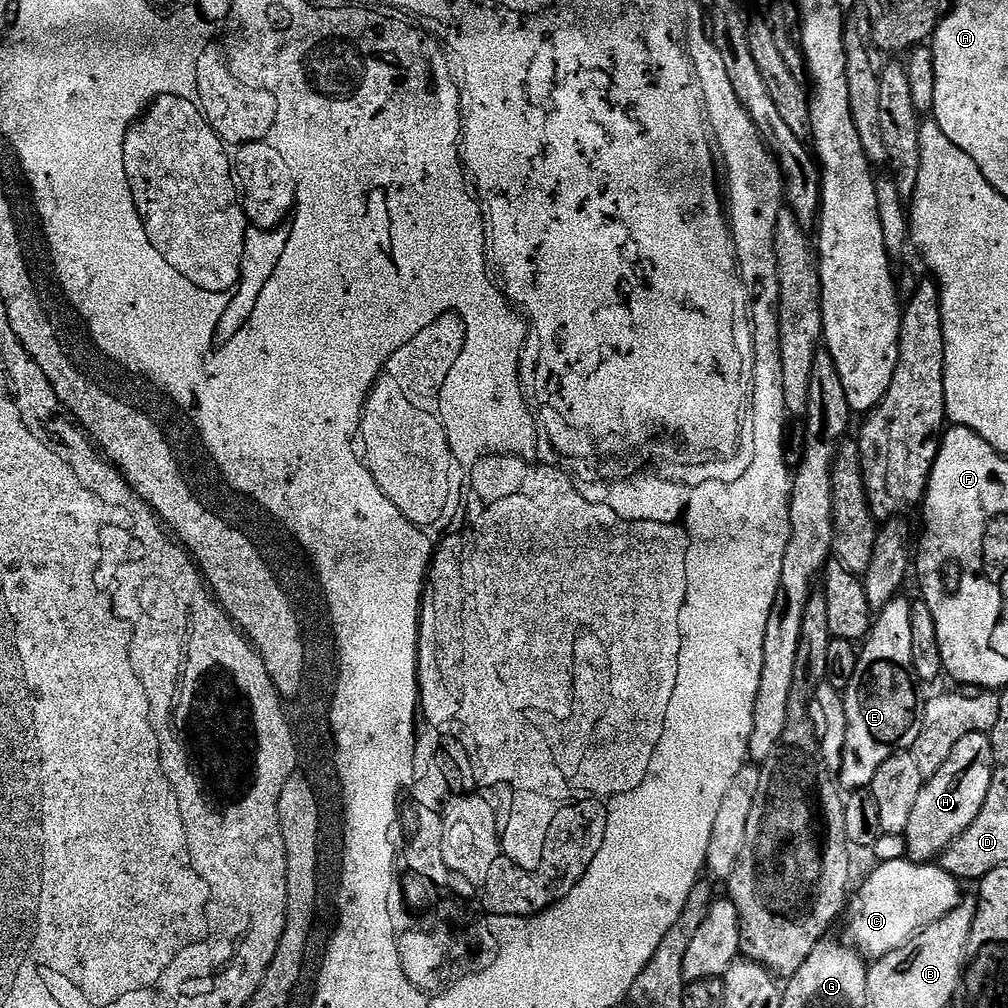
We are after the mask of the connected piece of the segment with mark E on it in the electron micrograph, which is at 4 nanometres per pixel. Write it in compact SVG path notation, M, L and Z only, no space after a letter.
M902 594L885 601L875 613L868 634L859 645L850 678L842 685L846 722L844 752L838 763L841 789L867 789L878 766L905 739L915 720L918 684L912 670L911 617L912 604Z

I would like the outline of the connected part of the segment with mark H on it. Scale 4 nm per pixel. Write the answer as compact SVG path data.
M968 732L957 737L946 760L938 766L935 773L921 783L920 792L914 798L908 825L902 837L908 843L907 855L917 862L932 862L947 848L953 837L962 832L974 820L982 802L986 798L990 778L992 777L992 746L989 737L982 732Z

